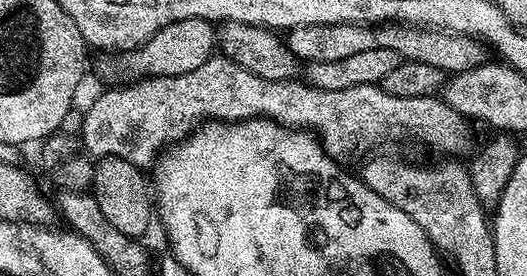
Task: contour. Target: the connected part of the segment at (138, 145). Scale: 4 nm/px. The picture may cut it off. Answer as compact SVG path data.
M215 54L210 56L202 66L188 70L188 74L148 76L123 83L123 88L110 88L107 92L100 93L91 102L90 109L87 110L86 117L82 120L80 140L91 157L119 156L143 170L151 167L157 152L162 147L169 142L181 139L198 116L206 116L202 118L217 119L223 122L264 117L271 118L284 126L301 126L317 137L329 156L333 152L348 152L348 149L356 145L362 146L365 140L374 140L374 137L381 135L382 132L395 133L399 130L404 130L415 141L421 142L423 145L441 145L441 150L450 158L462 158L458 156L464 155L470 148L471 121L437 95L396 98L376 84L352 86L348 90L320 90L310 87L305 82L294 83L293 79L260 78L260 74L252 74L252 70L244 70L244 66L232 62L227 56Z

